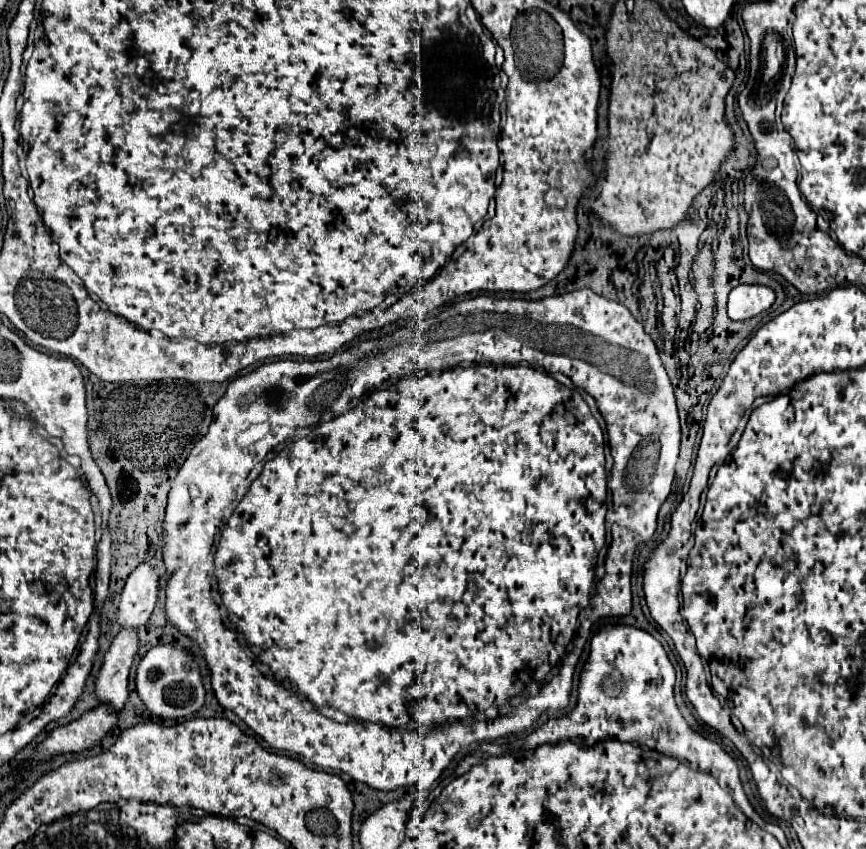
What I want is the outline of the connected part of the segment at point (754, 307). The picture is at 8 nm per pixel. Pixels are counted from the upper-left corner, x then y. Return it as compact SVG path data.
M737 285L729 293L729 317L743 321L759 315L775 303L775 291L767 285Z

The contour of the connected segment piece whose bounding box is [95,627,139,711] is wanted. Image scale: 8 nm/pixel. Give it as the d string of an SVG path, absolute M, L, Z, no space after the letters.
M123 627L113 639L109 651L105 653L103 667L95 681L95 693L101 703L111 703L117 711L125 705L129 695L127 677L137 651L139 651L137 629Z

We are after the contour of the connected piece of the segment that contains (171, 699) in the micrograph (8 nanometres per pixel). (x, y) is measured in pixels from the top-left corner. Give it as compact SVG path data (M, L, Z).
M175 643L155 645L145 653L137 667L137 693L147 709L157 717L191 717L205 703L203 677L199 665L195 663L195 657Z

